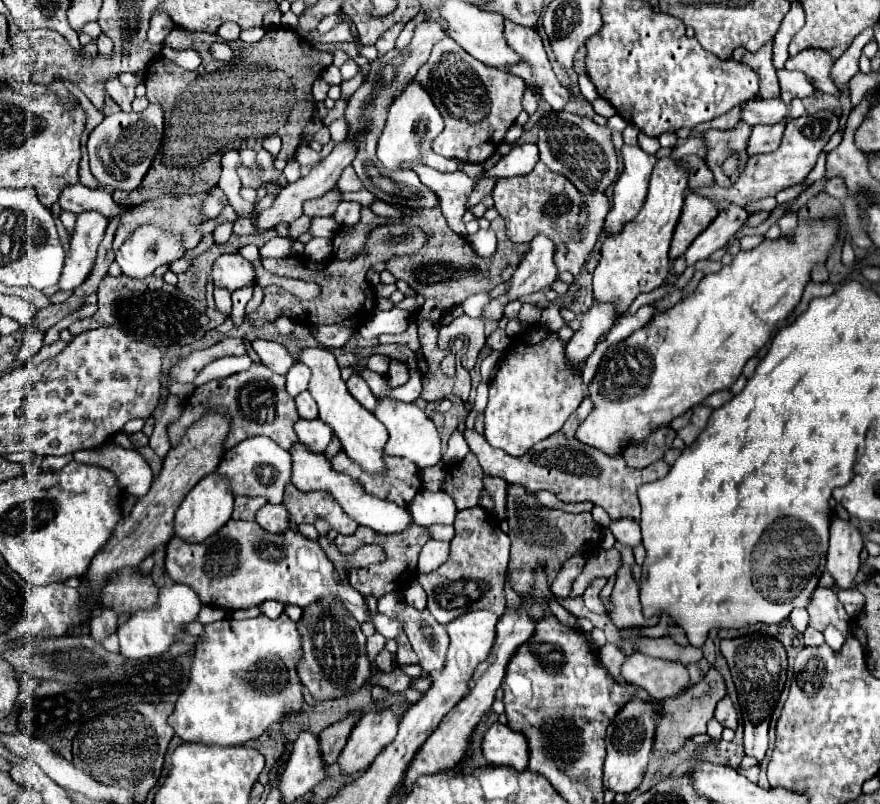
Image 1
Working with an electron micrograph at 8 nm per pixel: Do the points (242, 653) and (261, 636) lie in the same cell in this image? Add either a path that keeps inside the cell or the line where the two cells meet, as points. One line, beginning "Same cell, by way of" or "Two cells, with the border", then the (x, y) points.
Same cell, by way of (255, 649)

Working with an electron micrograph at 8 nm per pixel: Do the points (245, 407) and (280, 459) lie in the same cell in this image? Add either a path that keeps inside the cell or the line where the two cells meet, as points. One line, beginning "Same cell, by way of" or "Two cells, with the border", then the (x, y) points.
Two cells, with the border (225, 451), (232, 449), (242, 440), (247, 440), (254, 436), (267, 436), (278, 446), (288, 449)

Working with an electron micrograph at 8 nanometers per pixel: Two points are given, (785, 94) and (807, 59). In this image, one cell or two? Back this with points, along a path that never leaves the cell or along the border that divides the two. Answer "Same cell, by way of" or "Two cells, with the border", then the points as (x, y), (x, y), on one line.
Two cells, with the border (785, 67), (791, 71), (800, 71), (805, 73), (806, 78), (809, 79), (809, 81), (813, 84), (815, 91)

